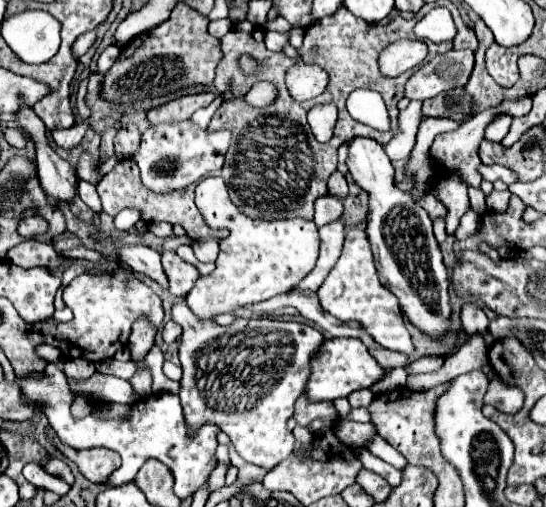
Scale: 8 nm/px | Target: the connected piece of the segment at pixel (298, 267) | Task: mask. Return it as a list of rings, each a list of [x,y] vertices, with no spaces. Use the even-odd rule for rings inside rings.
[[[206,177],[196,185],[196,207],[200,209],[204,221],[212,225],[212,229],[228,229],[230,235],[220,241],[220,255],[216,259],[216,269],[210,275],[204,275],[196,281],[194,289],[186,295],[188,307],[202,319],[212,319],[220,313],[232,313],[242,309],[246,303],[266,301],[270,297],[288,293],[298,285],[316,265],[320,237],[314,221],[308,219],[284,219],[284,221],[254,221],[238,211],[238,207],[230,201],[228,189],[222,177]]]

